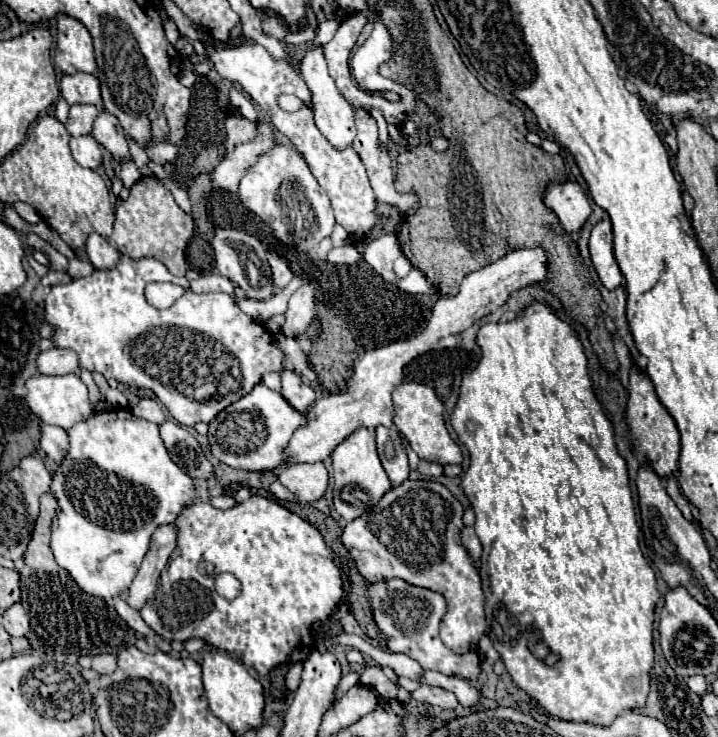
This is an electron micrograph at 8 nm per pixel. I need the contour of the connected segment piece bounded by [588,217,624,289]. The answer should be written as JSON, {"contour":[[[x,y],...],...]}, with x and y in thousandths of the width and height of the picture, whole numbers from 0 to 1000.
{"contour":[[[841,294],[822,319],[822,349],[830,362],[830,370],[844,392],[858,392],[866,387],[869,373],[855,349],[855,327],[852,327],[852,303],[850,294]]]}

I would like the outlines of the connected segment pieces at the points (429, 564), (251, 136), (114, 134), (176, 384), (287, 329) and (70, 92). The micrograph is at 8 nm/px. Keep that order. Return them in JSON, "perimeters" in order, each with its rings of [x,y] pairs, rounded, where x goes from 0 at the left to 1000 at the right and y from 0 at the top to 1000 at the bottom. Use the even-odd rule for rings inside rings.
{"perimeters":[[[[565,650],[540,666],[518,693],[487,707],[476,723],[479,742],[513,791],[532,791],[549,783],[618,807],[624,829],[616,837],[613,864],[638,889],[663,878],[677,856],[669,775],[641,734],[643,699],[643,682],[616,655]]],[[[320,151],[320,156],[312,161],[312,167],[315,167],[312,199],[318,208],[340,191],[354,191],[359,183],[359,164],[345,164],[331,151]]],[[[142,148],[136,161],[131,164],[128,186],[162,216],[162,218],[184,218],[178,191],[173,178],[164,172],[164,161]]],[[[170,349],[164,362],[162,365],[153,365],[153,368],[131,368],[128,373],[123,376],[114,376],[114,379],[103,379],[92,387],[78,387],[70,392],[64,408],[61,408],[61,422],[64,422],[64,436],[75,444],[75,455],[72,455],[72,463],[75,468],[84,468],[84,471],[95,471],[95,474],[103,474],[111,484],[111,498],[114,501],[123,501],[123,503],[136,503],[142,506],[148,514],[162,514],[164,520],[173,520],[173,522],[181,522],[181,525],[206,525],[217,533],[217,539],[231,550],[231,555],[242,563],[242,569],[251,574],[251,577],[273,577],[279,571],[284,574],[292,574],[306,558],[312,558],[318,550],[329,547],[331,541],[337,541],[340,536],[345,536],[362,517],[370,506],[376,506],[376,449],[354,436],[351,430],[345,430],[331,414],[326,414],[323,403],[318,398],[270,398],[265,395],[262,389],[262,381],[259,376],[242,376],[237,373],[237,368],[231,368],[231,362],[217,354],[217,351],[178,351],[178,349]],[[214,381],[234,381],[234,384],[245,384],[251,389],[256,389],[256,400],[234,419],[217,419],[212,417],[203,406],[201,406],[201,387],[206,384],[214,384]],[[331,498],[331,514],[320,509],[320,503],[329,503]]],[[[426,384],[415,395],[409,395],[401,408],[398,438],[393,441],[396,455],[404,457],[421,455],[432,444],[437,430],[440,430],[440,389],[437,384]]],[[[123,99],[89,102],[84,110],[84,123],[97,142],[106,142],[106,140],[125,140],[134,145],[142,142],[139,115],[131,102],[123,102]]]]}

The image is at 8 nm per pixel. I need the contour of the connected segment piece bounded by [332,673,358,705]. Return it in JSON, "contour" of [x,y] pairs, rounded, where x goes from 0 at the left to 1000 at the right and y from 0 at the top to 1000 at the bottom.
{"contour":[[[482,913],[476,921],[474,921],[474,927],[471,927],[471,935],[465,938],[465,948],[462,948],[462,957],[465,954],[471,954],[471,948],[487,935],[487,932],[493,932],[499,927],[499,916],[496,913]]]}

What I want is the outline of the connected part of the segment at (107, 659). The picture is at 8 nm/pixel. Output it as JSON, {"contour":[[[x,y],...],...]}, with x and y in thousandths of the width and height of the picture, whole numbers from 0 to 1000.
{"contour":[[[134,889],[131,897],[128,897],[128,908],[139,916],[148,916],[148,913],[159,913],[162,910],[162,889]]]}

